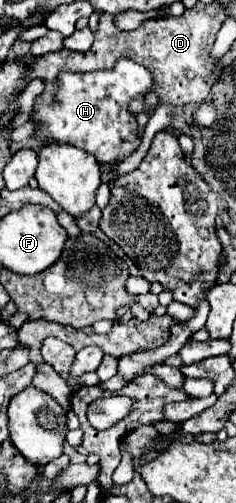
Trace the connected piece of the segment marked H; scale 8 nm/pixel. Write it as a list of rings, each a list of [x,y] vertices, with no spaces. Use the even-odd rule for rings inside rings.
[[[119,59],[115,63],[115,67],[109,71],[95,71],[95,73],[61,71],[55,81],[45,81],[45,89],[33,105],[31,121],[37,125],[33,135],[43,145],[47,145],[49,141],[75,145],[75,147],[95,155],[99,163],[111,163],[117,159],[127,159],[131,153],[135,153],[139,149],[141,137],[143,137],[143,131],[139,129],[139,123],[137,123],[137,115],[129,109],[129,105],[139,95],[145,95],[147,91],[151,91],[151,87],[153,87],[151,71],[141,67],[133,59]]]

